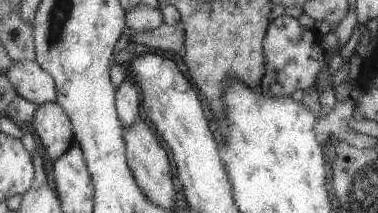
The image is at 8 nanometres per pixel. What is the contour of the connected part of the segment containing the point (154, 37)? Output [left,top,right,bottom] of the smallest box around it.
[123,20,184,53]

